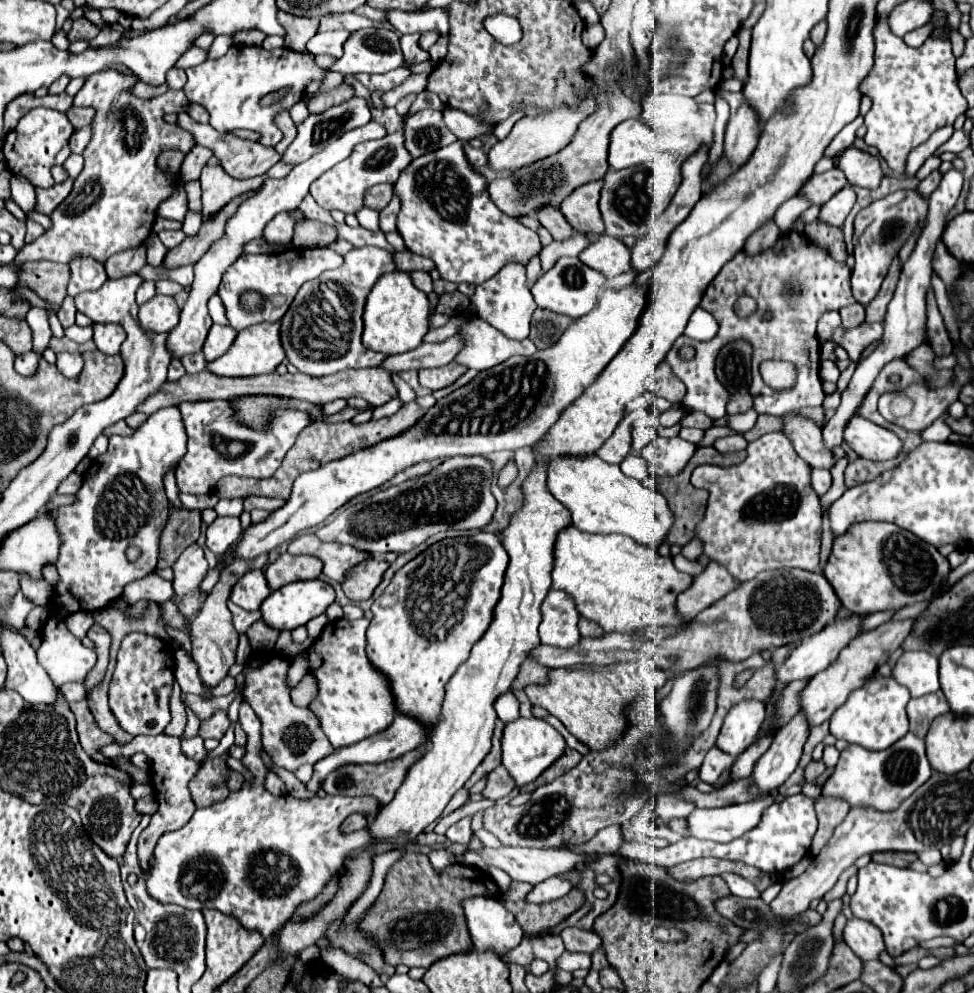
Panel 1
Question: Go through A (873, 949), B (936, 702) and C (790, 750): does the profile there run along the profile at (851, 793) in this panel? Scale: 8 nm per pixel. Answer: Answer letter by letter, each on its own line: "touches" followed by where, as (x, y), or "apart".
A: apart
B: touches (916, 735)
C: apart

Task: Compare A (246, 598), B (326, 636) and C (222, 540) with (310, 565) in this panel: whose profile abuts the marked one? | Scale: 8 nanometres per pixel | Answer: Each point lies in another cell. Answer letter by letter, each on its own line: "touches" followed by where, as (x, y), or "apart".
A: touches (266, 580)
B: apart
C: apart

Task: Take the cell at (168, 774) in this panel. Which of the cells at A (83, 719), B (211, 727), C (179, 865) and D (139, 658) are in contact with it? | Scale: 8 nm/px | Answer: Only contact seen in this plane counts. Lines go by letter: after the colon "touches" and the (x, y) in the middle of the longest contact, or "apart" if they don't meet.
A: touches (104, 744)
B: apart
C: touches (172, 830)
D: touches (148, 734)

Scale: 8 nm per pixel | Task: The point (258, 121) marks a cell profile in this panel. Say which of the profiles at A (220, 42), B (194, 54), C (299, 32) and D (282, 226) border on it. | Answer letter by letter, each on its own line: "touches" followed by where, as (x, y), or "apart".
A: touches (221, 55)
B: touches (195, 65)
C: touches (292, 49)
D: apart

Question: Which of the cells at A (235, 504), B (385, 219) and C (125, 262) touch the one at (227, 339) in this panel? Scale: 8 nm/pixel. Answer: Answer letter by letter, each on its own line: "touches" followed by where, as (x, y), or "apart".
A: apart
B: apart
C: apart

